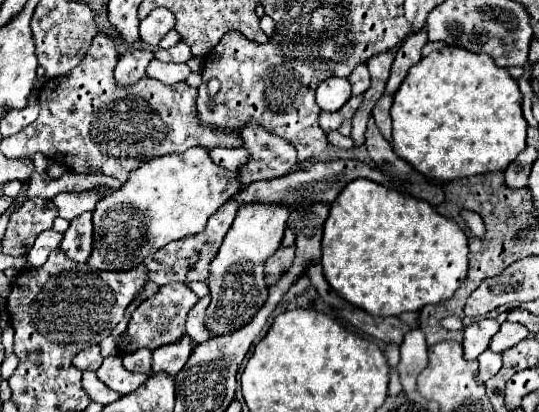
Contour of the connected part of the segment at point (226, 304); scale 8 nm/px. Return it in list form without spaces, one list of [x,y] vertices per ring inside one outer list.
[[[281,204],[239,206],[231,230],[223,238],[219,254],[211,262],[211,276],[209,276],[211,306],[207,308],[209,316],[205,326],[211,328],[213,336],[245,326],[255,316],[255,312],[265,304],[267,284],[263,280],[263,266],[265,260],[281,246],[287,218],[289,218],[289,208]]]

